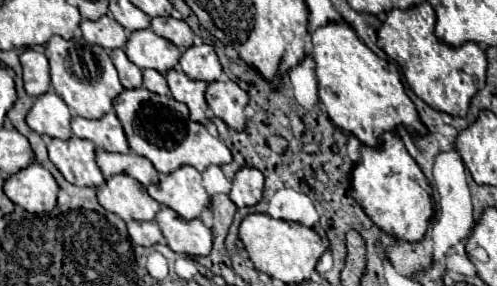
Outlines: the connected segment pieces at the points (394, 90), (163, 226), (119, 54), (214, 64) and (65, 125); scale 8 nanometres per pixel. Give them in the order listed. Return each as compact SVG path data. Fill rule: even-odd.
M330 21L312 31L312 57L316 63L318 97L334 125L356 135L368 147L378 147L380 135L386 131L396 133L400 125L412 133L426 133L414 103L402 87L396 63L372 53L348 23Z
M162 207L156 215L156 221L174 253L198 257L212 251L212 231L200 219L186 221L170 207Z
M114 49L114 51L110 51L110 55L112 55L112 61L116 63L120 83L124 85L124 89L142 87L142 71L132 61L128 61L126 53L122 49Z
M196 43L190 49L186 49L180 59L180 67L190 79L196 81L212 83L222 77L222 65L216 57L216 51L212 45L206 43Z
M54 91L40 95L26 117L28 125L38 135L58 137L64 141L72 137L70 119L72 119L72 115L68 111L68 105Z

